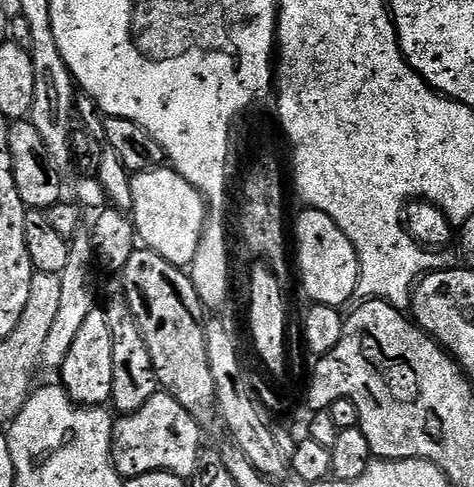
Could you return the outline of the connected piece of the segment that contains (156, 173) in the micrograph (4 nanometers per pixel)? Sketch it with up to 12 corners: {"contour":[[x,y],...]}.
{"contour":[[172,167],[132,174],[140,244],[189,266],[205,198]]}

